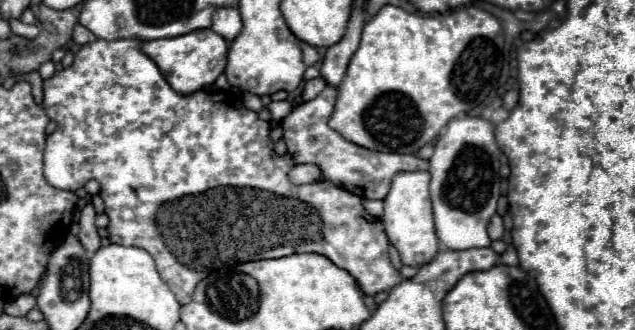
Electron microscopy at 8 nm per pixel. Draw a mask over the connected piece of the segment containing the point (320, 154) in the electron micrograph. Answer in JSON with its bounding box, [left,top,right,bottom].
[282,86,428,200]

